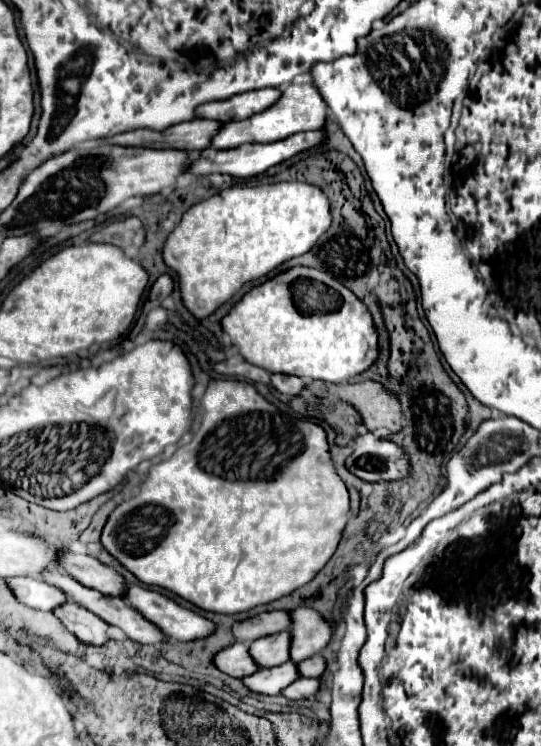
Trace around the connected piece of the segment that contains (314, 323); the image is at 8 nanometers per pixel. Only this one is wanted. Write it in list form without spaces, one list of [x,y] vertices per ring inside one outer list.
[[[297,266],[277,274],[261,286],[255,286],[229,310],[221,324],[223,330],[229,334],[233,346],[239,346],[239,354],[247,362],[271,374],[295,374],[309,380],[339,384],[365,372],[379,358],[379,334],[367,306],[339,280],[333,280],[329,274],[313,268]]]

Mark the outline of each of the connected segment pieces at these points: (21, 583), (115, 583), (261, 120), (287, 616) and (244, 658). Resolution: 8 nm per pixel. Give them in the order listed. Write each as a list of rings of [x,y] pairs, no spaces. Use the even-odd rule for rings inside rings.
[[[21,576],[21,578],[7,578],[7,582],[19,602],[23,602],[31,608],[37,608],[37,610],[51,612],[69,600],[63,590],[49,586],[47,582],[43,582],[39,578]]]
[[[73,552],[65,554],[65,572],[73,576],[77,582],[81,582],[83,586],[97,590],[105,596],[123,598],[127,592],[125,578],[117,570],[101,564],[93,556],[73,554]]]
[[[311,82],[309,84],[289,84],[289,86],[285,86],[281,100],[277,104],[273,104],[269,110],[255,114],[241,122],[225,124],[223,130],[219,130],[219,134],[213,136],[211,146],[217,150],[225,150],[225,148],[237,148],[245,142],[277,142],[277,140],[283,140],[297,132],[323,128],[325,120],[327,120],[327,106],[325,106],[325,100],[321,98],[321,94],[317,92],[317,88]]]
[[[273,610],[273,612],[263,612],[259,616],[237,622],[233,626],[233,634],[237,640],[249,640],[251,642],[255,638],[287,630],[289,624],[291,624],[291,612],[289,610]]]
[[[235,642],[233,646],[221,650],[215,656],[215,666],[221,672],[225,672],[225,674],[229,674],[233,678],[245,678],[245,676],[253,674],[255,670],[259,670],[257,662],[249,654],[247,644],[243,644],[243,642]]]

